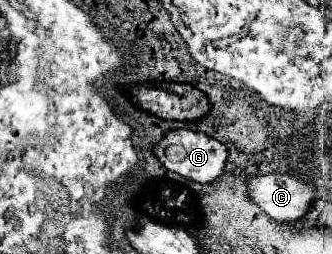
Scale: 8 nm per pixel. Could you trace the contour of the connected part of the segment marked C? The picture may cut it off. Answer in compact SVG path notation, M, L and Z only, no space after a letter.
M267 173L247 181L247 197L275 221L297 221L315 199L315 189L289 175Z

